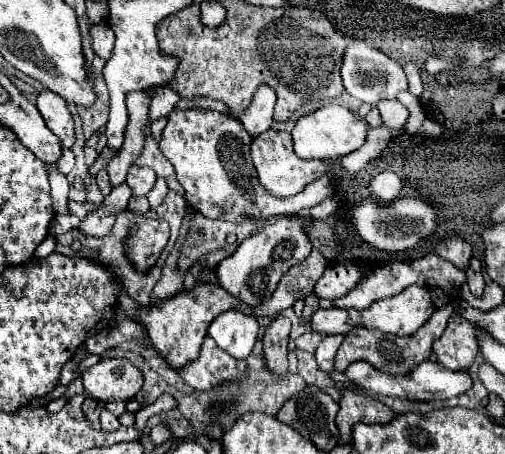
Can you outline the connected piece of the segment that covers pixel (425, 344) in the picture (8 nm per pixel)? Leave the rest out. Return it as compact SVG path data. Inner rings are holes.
M444 304L442 308L438 308L428 320L426 324L414 332L412 336L406 336L406 338L400 338L400 336L392 336L392 334L382 334L382 332L376 332L376 330L366 330L366 328L352 328L352 332L348 332L344 336L344 342L342 346L338 348L338 354L336 354L336 370L342 372L350 362L356 362L356 360L368 360L372 366L380 368L382 372L390 372L390 374L408 374L416 364L420 364L422 360L426 360L432 352L432 342L436 336L442 336L444 328L446 328L446 322L450 318L450 314L454 312L452 304Z

